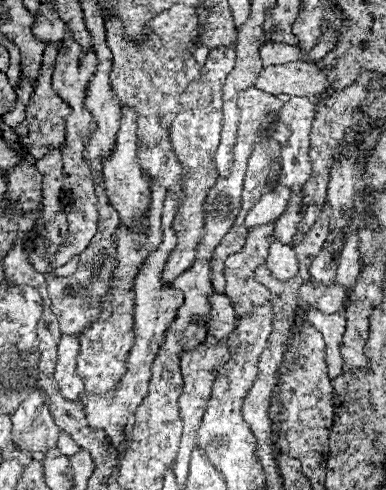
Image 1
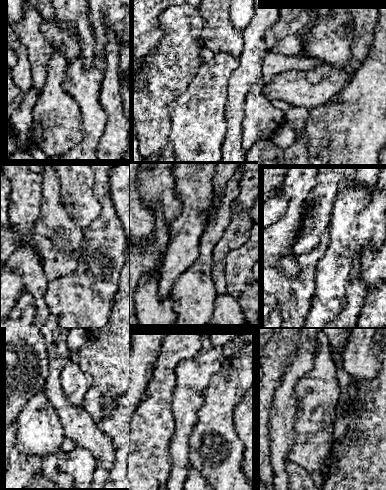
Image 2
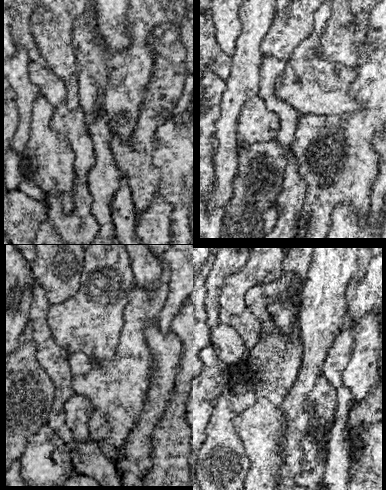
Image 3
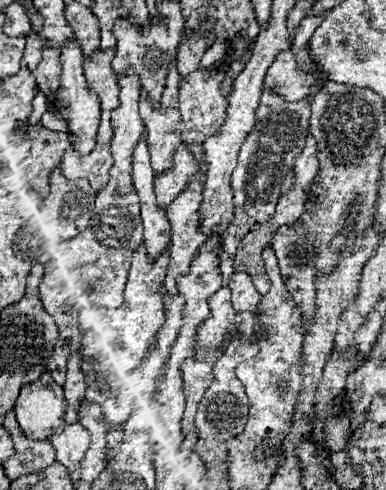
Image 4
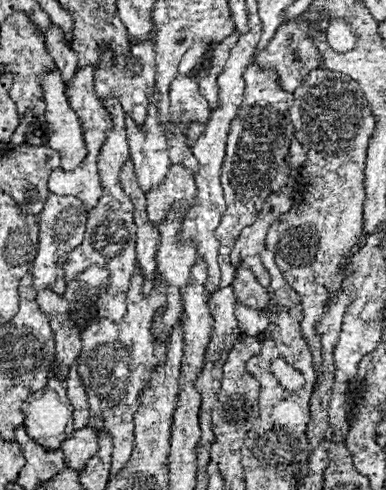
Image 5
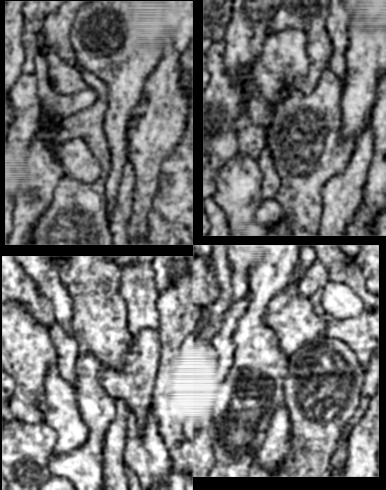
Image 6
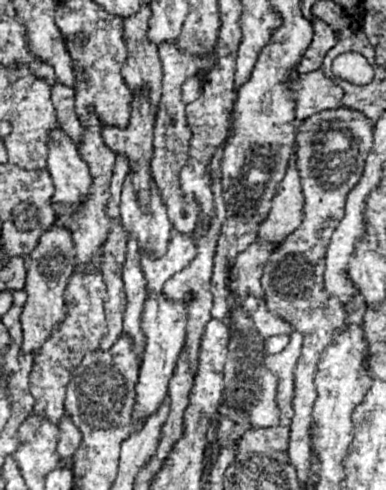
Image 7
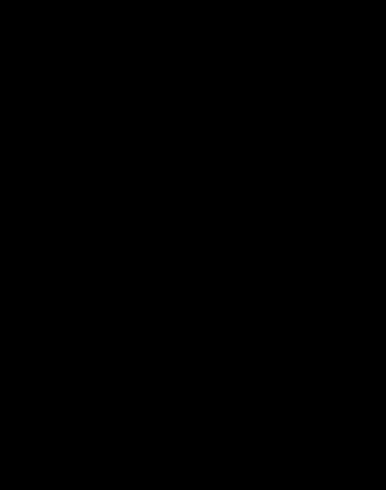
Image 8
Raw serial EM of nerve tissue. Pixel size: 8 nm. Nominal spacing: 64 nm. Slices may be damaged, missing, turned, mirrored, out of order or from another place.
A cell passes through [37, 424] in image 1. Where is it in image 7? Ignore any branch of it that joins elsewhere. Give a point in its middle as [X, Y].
[38, 456]

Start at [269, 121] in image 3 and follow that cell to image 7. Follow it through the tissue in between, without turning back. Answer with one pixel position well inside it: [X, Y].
[313, 92]

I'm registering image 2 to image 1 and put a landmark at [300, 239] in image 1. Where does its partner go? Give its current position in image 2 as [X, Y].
[306, 244]

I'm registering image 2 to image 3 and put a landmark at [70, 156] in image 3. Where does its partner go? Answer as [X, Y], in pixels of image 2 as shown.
[83, 123]

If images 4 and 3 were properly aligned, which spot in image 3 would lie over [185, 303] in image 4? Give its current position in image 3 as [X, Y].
[184, 353]

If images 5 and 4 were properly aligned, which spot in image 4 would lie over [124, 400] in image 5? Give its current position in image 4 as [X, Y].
[121, 400]

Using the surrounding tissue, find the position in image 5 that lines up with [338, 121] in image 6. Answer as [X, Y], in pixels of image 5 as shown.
[147, 349]

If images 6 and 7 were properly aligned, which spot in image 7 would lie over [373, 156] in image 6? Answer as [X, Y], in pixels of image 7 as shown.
[171, 411]

